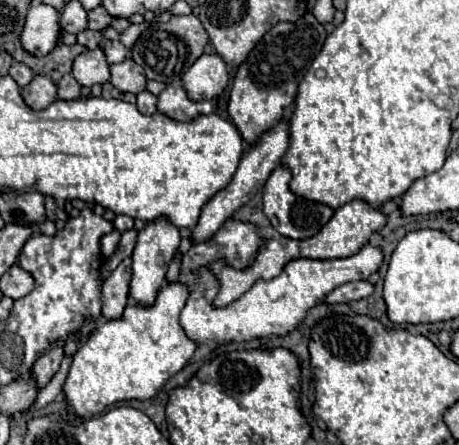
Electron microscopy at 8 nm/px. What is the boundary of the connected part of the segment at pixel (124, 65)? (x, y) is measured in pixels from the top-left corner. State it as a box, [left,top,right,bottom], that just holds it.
[110,58,146,94]

